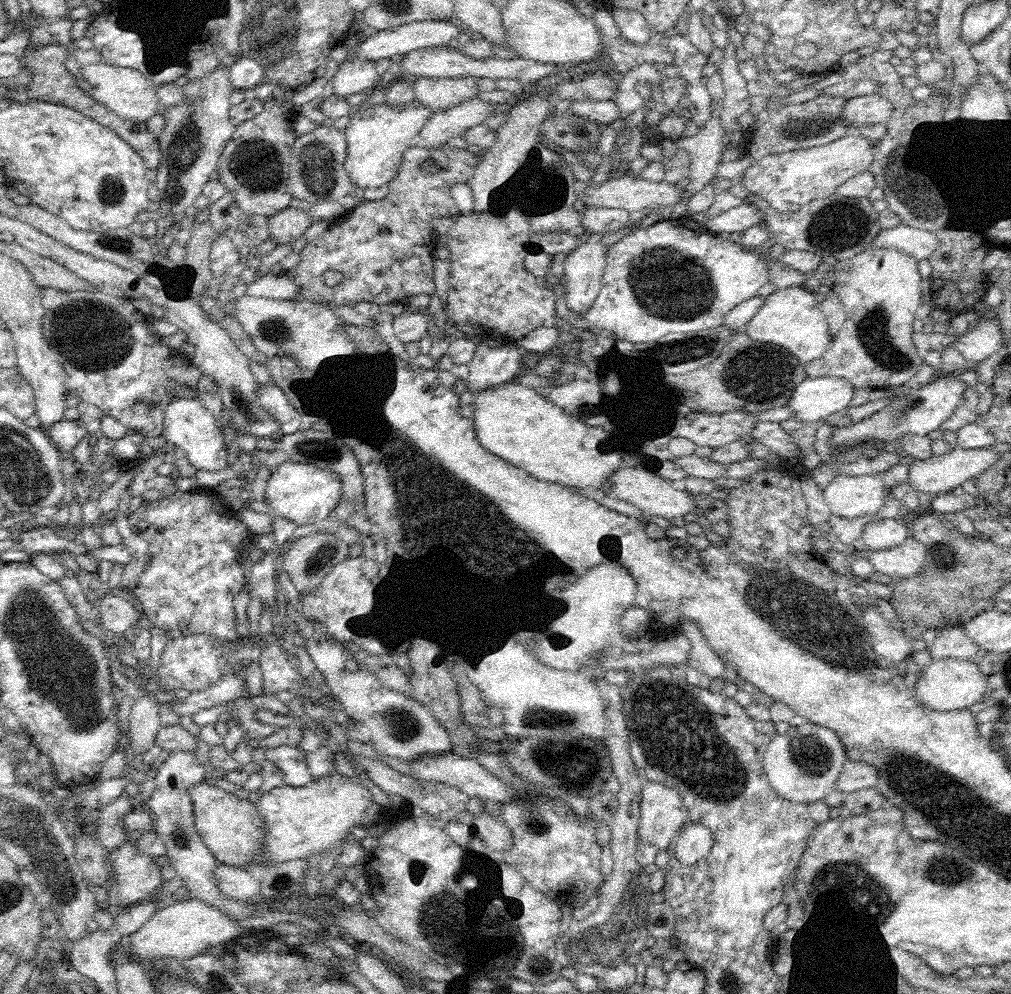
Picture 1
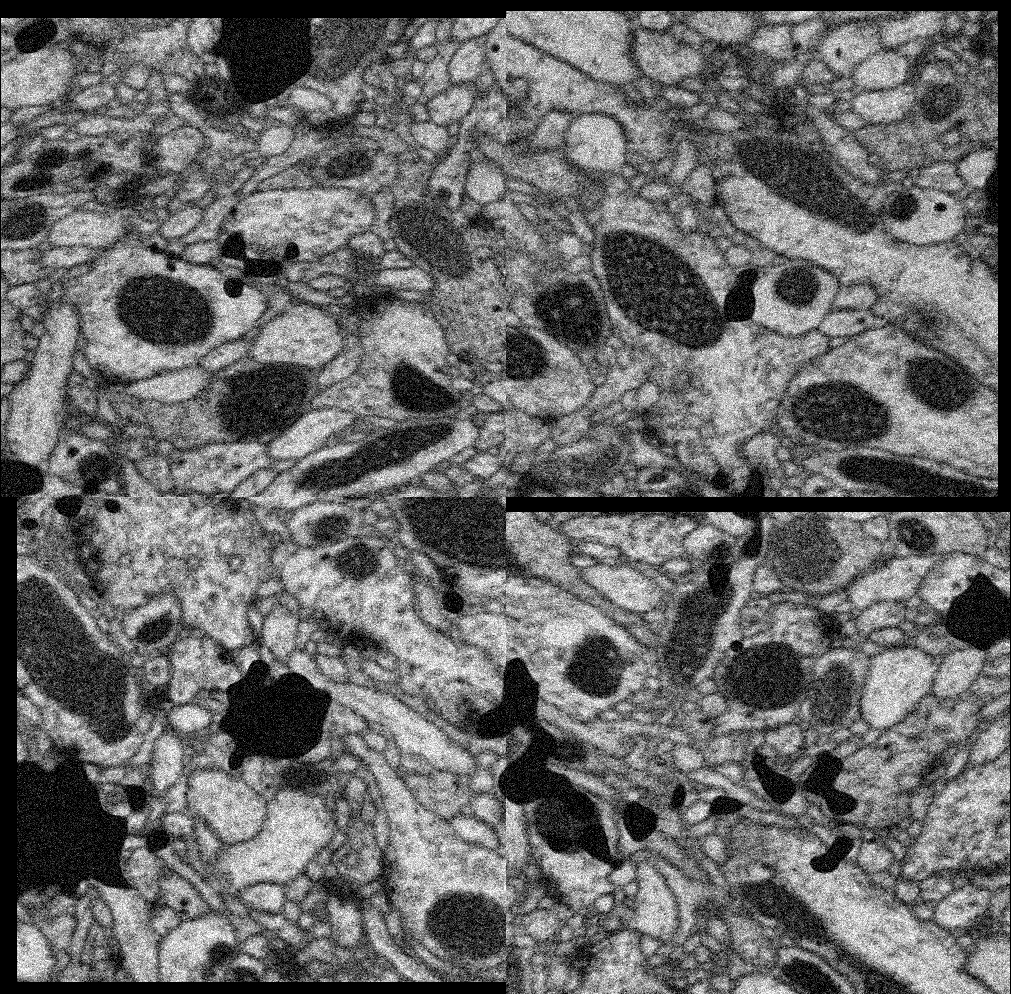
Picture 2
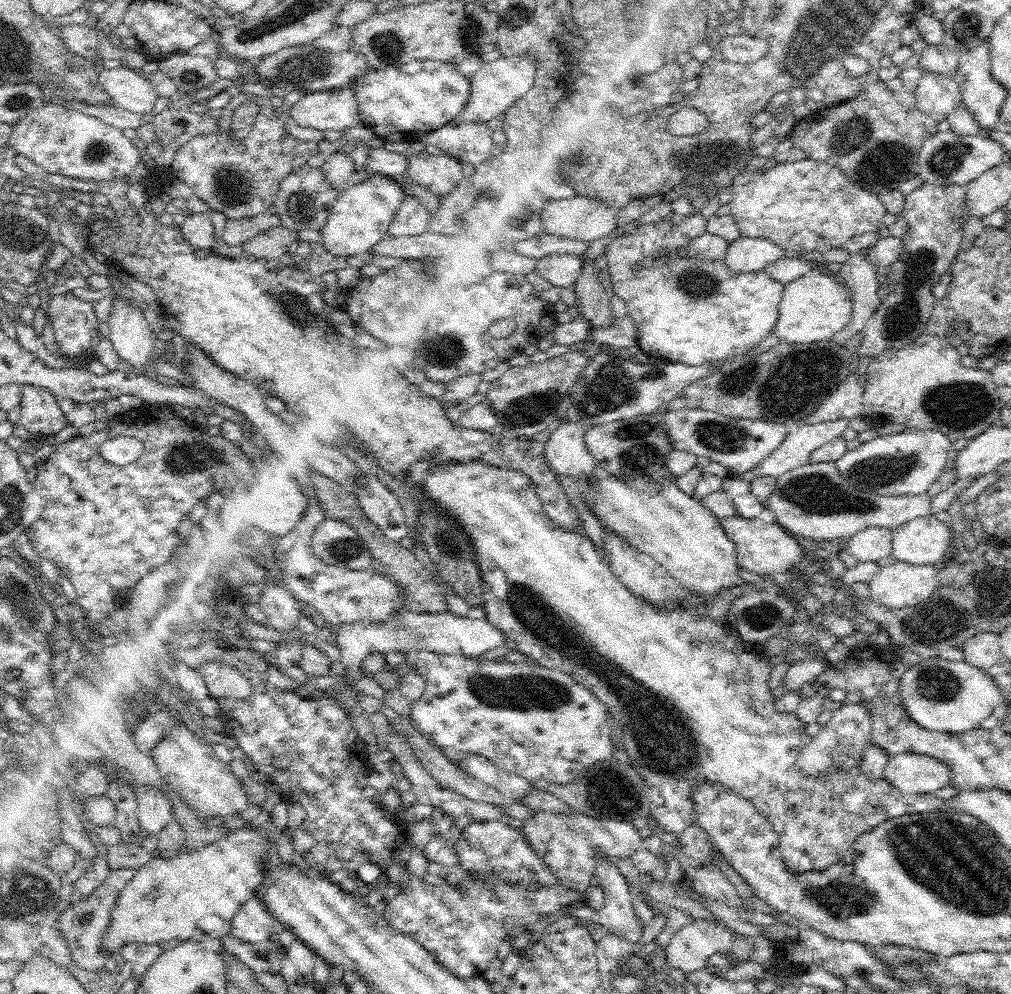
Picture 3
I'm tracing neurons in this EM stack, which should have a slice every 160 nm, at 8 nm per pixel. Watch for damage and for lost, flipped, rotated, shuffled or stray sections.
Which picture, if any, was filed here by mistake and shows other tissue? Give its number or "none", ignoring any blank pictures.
none

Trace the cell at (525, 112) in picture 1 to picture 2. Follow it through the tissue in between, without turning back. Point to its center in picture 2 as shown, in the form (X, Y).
(991, 745)

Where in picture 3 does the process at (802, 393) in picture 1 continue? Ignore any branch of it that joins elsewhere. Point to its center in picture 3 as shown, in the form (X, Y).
(796, 451)

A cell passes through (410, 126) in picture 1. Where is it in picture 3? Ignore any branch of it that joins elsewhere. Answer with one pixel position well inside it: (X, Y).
(362, 216)

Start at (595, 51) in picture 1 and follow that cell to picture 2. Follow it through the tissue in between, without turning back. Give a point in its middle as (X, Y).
(37, 77)

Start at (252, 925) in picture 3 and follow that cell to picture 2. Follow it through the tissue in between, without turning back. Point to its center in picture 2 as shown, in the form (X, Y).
(265, 898)

